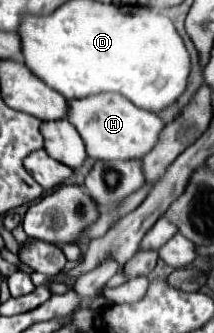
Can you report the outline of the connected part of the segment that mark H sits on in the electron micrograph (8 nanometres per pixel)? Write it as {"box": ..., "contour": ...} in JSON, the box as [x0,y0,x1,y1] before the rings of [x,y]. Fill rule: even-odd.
{"box":[68,95,166,161],"contour":[[[92,95],[86,99],[70,101],[68,119],[86,143],[86,153],[100,161],[130,161],[148,155],[160,139],[166,123],[152,111],[140,109],[122,95]]]}

